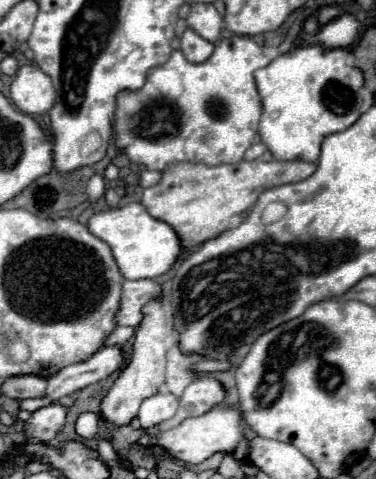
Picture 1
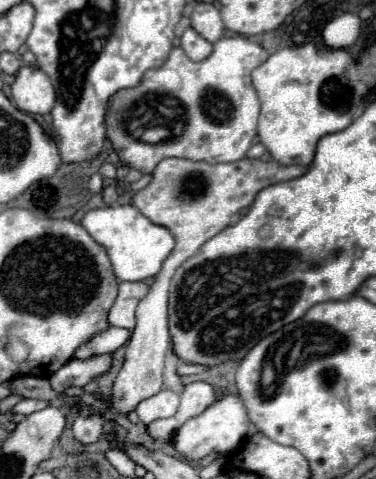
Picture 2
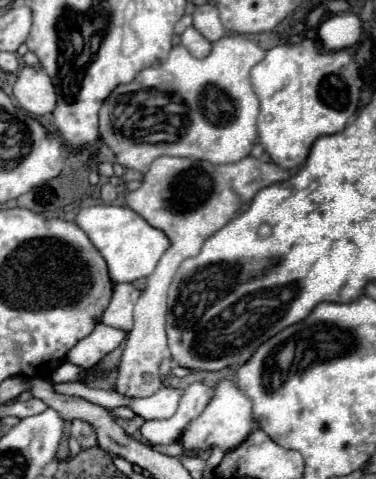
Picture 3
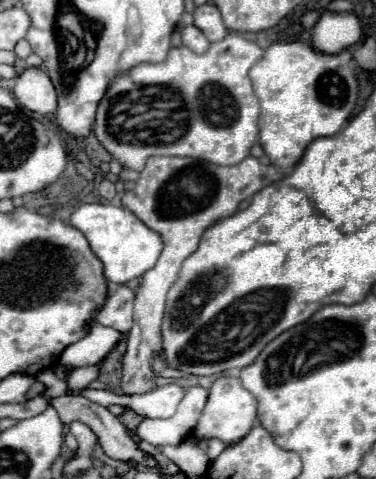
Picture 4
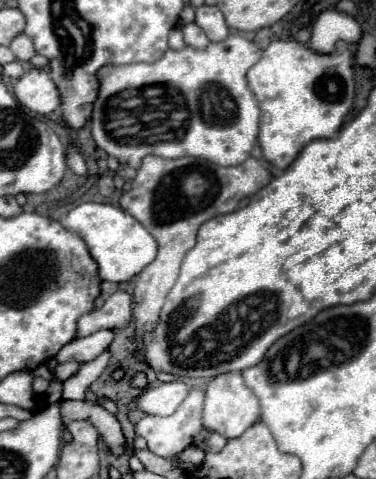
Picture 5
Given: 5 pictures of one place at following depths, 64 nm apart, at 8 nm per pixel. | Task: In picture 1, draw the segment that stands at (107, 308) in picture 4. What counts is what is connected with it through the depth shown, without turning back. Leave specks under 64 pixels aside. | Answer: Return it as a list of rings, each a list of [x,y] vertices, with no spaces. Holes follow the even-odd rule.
[[[134,280],[124,282],[120,308],[116,312],[116,324],[118,326],[132,326],[136,328],[142,320],[142,306],[150,298],[154,298],[162,290],[162,284],[154,280]]]

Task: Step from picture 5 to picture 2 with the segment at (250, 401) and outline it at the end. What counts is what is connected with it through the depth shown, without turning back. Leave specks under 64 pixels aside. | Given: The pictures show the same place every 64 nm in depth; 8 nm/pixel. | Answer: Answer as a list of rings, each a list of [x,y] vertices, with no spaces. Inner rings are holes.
[[[224,392],[200,416],[190,418],[182,428],[178,428],[172,438],[172,444],[188,460],[200,460],[210,452],[220,452],[224,456],[232,456],[238,450],[238,446],[244,444],[248,426],[250,426],[250,422],[248,422],[248,412],[244,408],[244,400],[240,400],[238,394]]]

